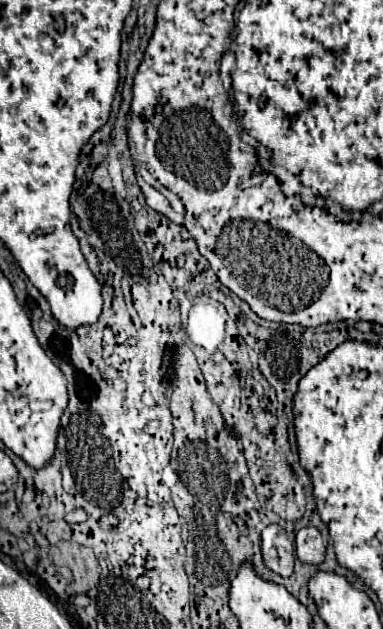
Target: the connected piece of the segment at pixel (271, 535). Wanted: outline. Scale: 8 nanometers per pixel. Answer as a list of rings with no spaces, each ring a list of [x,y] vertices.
[[[267,526],[263,530],[261,542],[263,562],[275,574],[289,578],[293,574],[293,544],[287,540],[287,534],[279,526]]]

